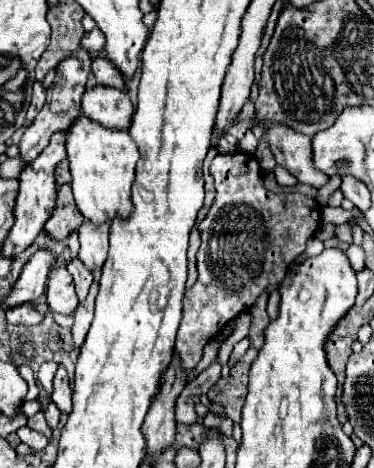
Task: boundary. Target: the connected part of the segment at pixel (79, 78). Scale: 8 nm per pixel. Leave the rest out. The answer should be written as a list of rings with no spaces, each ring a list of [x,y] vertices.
[[[83,48],[77,50],[75,54],[71,54],[67,60],[63,60],[57,66],[57,78],[55,78],[53,86],[47,90],[47,102],[21,138],[19,150],[21,150],[21,156],[25,162],[31,162],[49,144],[51,134],[55,134],[59,130],[67,130],[67,126],[71,126],[71,122],[75,122],[75,118],[81,114],[81,94],[85,92],[89,76],[91,76],[91,56]]]

